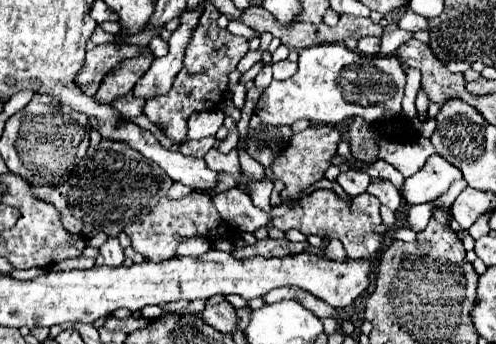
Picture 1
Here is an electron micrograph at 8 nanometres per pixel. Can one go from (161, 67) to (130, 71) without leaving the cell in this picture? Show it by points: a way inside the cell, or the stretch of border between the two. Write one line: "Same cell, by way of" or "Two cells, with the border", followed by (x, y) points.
Two cells, with the border (132, 93), (139, 78), (151, 67), (154, 57)

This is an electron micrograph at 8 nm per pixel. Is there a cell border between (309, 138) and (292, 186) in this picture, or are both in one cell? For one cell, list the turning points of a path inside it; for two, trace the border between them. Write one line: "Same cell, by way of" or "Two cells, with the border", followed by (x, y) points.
Same cell, by way of (301, 184)

